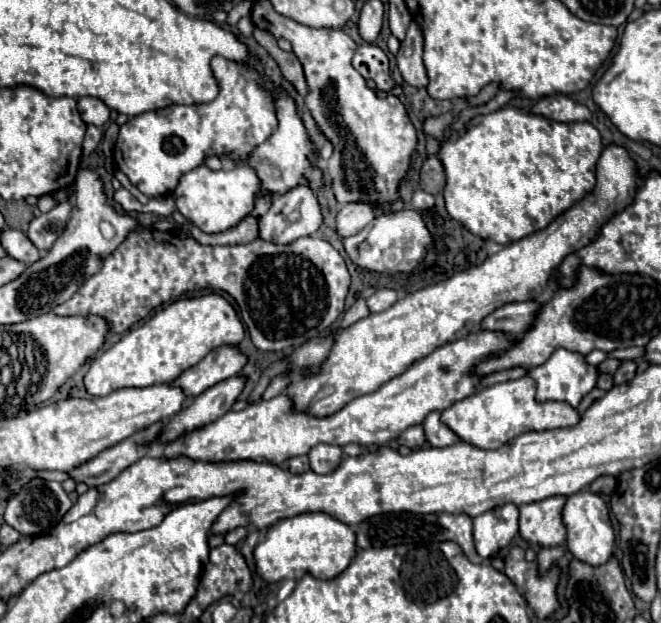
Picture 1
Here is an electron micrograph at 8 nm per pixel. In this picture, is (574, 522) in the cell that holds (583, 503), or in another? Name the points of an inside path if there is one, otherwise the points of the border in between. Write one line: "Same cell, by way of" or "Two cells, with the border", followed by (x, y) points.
Same cell, by way of (570, 506)

